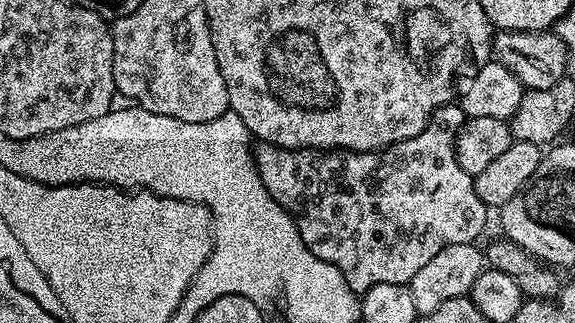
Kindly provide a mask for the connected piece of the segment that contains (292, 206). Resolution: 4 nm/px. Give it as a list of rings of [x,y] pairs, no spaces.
[[[450,103],[440,105],[434,111],[433,120],[430,121],[427,127],[423,127],[423,131],[419,131],[419,135],[415,135],[411,139],[403,139],[399,143],[389,145],[386,149],[379,149],[375,153],[284,149],[278,145],[261,143],[253,149],[253,161],[257,165],[259,179],[263,179],[263,187],[267,187],[267,191],[271,191],[271,199],[275,199],[275,203],[279,203],[279,207],[283,207],[292,215],[303,243],[307,243],[309,250],[319,259],[339,267],[339,271],[343,275],[343,279],[347,279],[347,287],[351,287],[351,291],[364,295],[366,291],[379,283],[395,283],[396,285],[408,286],[409,281],[415,279],[416,273],[428,261],[435,259],[435,255],[439,255],[439,251],[443,251],[443,247],[472,245],[478,240],[476,237],[484,231],[487,206],[483,203],[483,199],[479,199],[479,195],[475,191],[474,174],[463,171],[463,167],[459,167],[459,159],[455,155],[455,147],[453,146],[453,138],[463,127],[466,119],[465,112],[461,110],[460,104]]]

